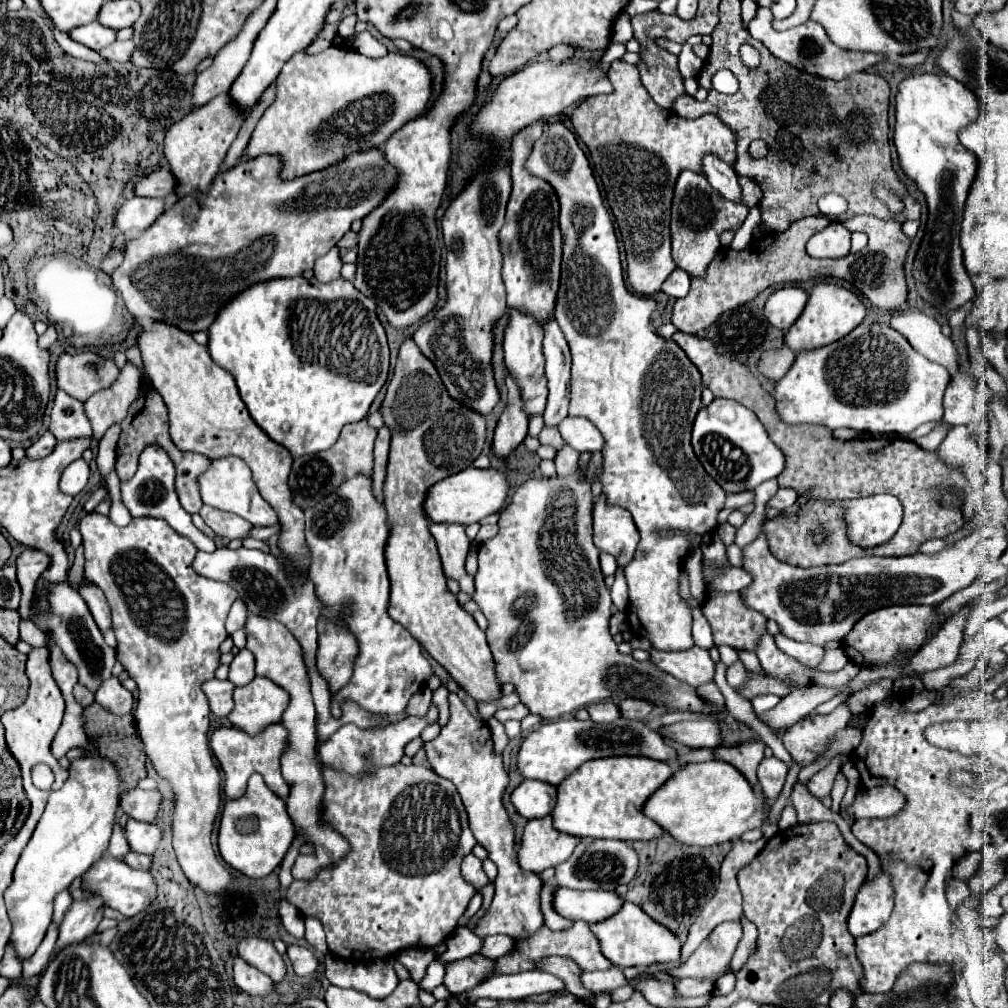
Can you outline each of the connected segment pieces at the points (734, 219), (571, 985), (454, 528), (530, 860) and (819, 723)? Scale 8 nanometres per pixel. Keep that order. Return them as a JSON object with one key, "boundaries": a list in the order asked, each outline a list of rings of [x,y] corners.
{"boundaries":[[[[682,171],[674,189],[674,201],[672,201],[672,259],[678,269],[688,271],[692,277],[702,277],[706,273],[706,267],[712,263],[712,259],[718,253],[720,245],[720,233],[722,231],[738,231],[748,215],[748,209],[742,205],[734,205],[718,191],[710,187],[704,175]]],[[[550,957],[550,959],[544,961],[540,967],[542,967],[544,973],[552,973],[552,975],[564,979],[568,993],[572,993],[572,995],[576,995],[576,997],[580,997],[580,999],[592,993],[592,991],[588,991],[588,989],[582,987],[582,983],[580,983],[582,971],[578,971],[578,967],[576,967],[570,959],[562,959],[562,957],[556,957],[556,959],[554,959],[554,957]]],[[[432,523],[430,533],[434,535],[444,567],[444,575],[460,583],[460,590],[470,596],[474,593],[474,577],[464,571],[470,539],[466,537],[466,525],[458,523]]],[[[550,815],[542,819],[530,819],[524,827],[518,849],[520,867],[524,871],[542,873],[548,867],[556,867],[566,861],[578,843],[578,837],[556,831]]],[[[842,701],[830,715],[810,715],[808,719],[802,719],[786,729],[782,743],[792,759],[806,767],[822,755],[826,743],[838,729],[846,727],[850,717],[852,713],[848,709],[848,701]]]]}

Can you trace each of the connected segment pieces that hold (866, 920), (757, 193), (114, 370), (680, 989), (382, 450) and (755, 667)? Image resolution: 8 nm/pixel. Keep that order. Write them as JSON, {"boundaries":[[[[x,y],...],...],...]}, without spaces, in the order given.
{"boundaries":[[[[880,871],[874,881],[864,881],[856,903],[848,917],[848,931],[852,937],[862,937],[874,933],[884,925],[894,907],[894,891],[890,877]]],[[[738,177],[738,183],[742,187],[742,205],[746,205],[748,209],[752,209],[762,199],[762,191],[760,191],[758,183],[754,183],[748,177]]],[[[94,351],[76,355],[60,353],[56,359],[56,387],[68,395],[86,401],[94,391],[110,387],[118,377],[118,367],[112,359],[104,359]]],[[[680,979],[676,985],[676,995],[678,997],[698,997],[698,995],[706,995],[714,989],[714,985],[710,981],[698,981],[698,979]]],[[[384,425],[378,429],[378,439],[374,447],[374,495],[382,501],[382,485],[386,477],[386,463],[388,463],[388,451],[390,451],[390,429]]],[[[741,650],[738,652],[739,659],[743,662],[746,669],[754,671],[755,673],[762,673],[763,669],[760,662],[754,652]]]]}

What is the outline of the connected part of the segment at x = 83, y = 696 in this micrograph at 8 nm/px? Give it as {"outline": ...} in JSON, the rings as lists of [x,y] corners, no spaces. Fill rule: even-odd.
{"outline":[[[80,683],[74,687],[74,697],[76,697],[76,701],[78,701],[80,705],[84,705],[84,707],[88,707],[88,705],[94,703],[94,693],[92,693],[92,691],[86,691]]]}

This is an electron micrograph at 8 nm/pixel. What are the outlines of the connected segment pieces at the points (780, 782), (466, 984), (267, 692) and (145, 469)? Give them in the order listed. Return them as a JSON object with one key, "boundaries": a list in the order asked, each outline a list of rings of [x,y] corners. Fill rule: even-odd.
{"boundaries":[[[[776,757],[762,759],[762,763],[758,767],[758,783],[762,785],[762,791],[768,801],[778,799],[778,795],[784,787],[784,781],[786,781],[786,773],[788,773],[788,767],[780,759],[776,759]]],[[[472,955],[454,961],[446,969],[444,985],[452,994],[455,994],[455,991],[472,990],[480,983],[480,979],[484,979],[482,975],[486,975],[486,971],[490,971],[492,967],[494,967],[492,959],[486,959],[482,955]]],[[[256,677],[252,683],[234,689],[234,709],[228,719],[234,727],[254,735],[270,723],[280,723],[288,701],[288,693],[280,685]]],[[[146,447],[140,455],[140,465],[138,471],[132,479],[122,481],[120,483],[120,495],[122,495],[122,503],[126,505],[126,509],[130,511],[132,517],[158,517],[164,519],[174,531],[178,531],[180,535],[184,535],[186,539],[190,539],[198,550],[212,553],[216,550],[216,544],[206,535],[194,527],[190,513],[180,505],[178,497],[176,497],[176,489],[174,489],[175,467],[166,451],[162,451],[162,447]]]]}

